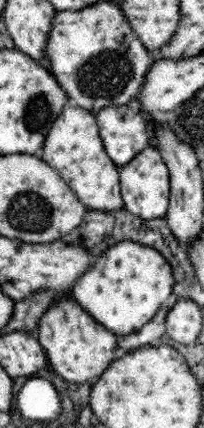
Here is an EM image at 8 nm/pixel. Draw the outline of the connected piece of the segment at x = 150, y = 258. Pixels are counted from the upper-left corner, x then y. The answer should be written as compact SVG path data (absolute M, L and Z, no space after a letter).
M132 240L117 242L117 246L97 256L93 264L73 284L70 295L97 322L118 336L127 336L147 324L171 296L176 283L171 265L158 250Z

